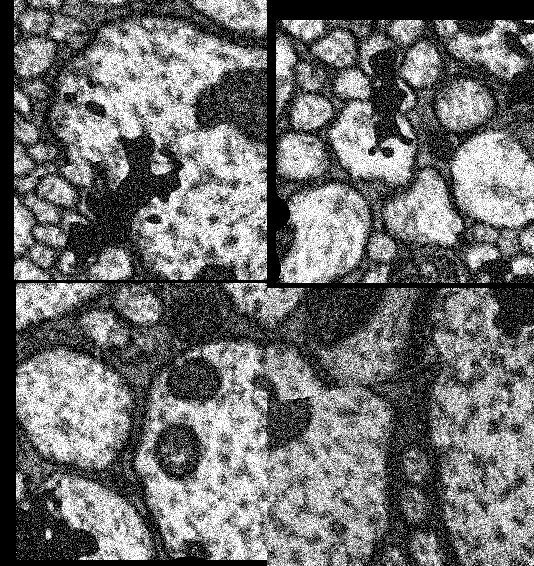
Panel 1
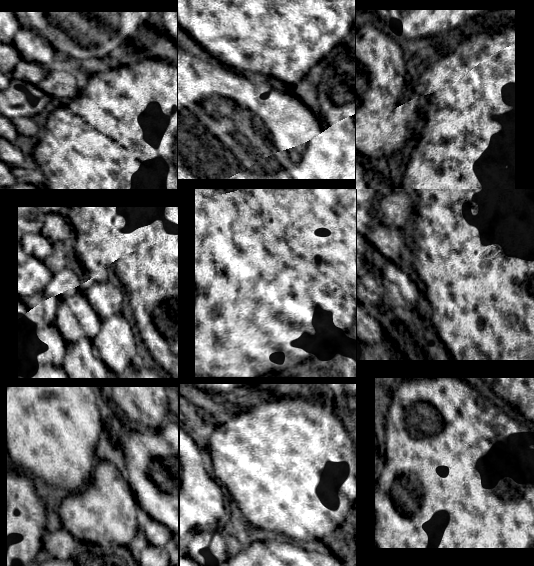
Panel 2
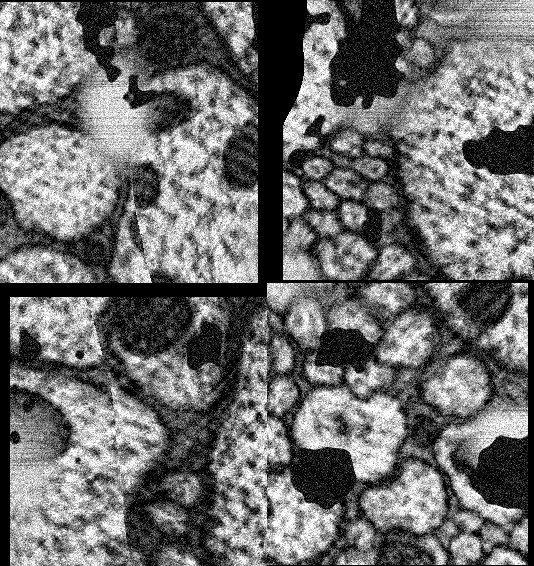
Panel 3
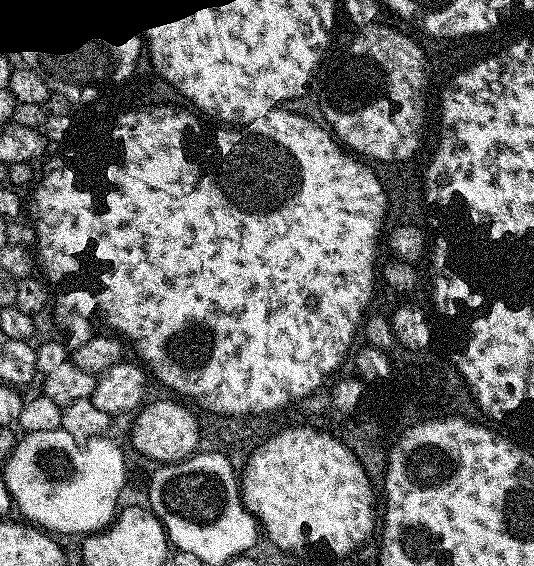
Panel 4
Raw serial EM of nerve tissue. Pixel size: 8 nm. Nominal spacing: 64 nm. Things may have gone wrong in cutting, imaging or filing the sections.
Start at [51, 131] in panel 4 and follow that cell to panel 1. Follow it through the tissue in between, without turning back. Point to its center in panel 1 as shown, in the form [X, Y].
[65, 29]

